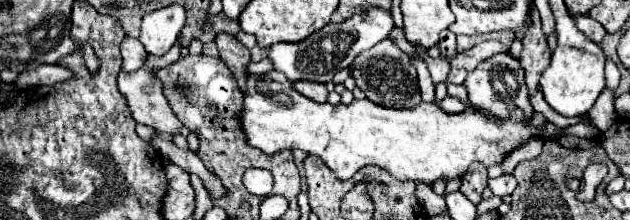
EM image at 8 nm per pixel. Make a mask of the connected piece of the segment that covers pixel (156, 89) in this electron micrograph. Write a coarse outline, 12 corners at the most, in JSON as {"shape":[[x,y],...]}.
{"shape":[[180,42],[120,72],[118,88],[134,120],[176,138],[182,124],[152,70],[180,58]]}

